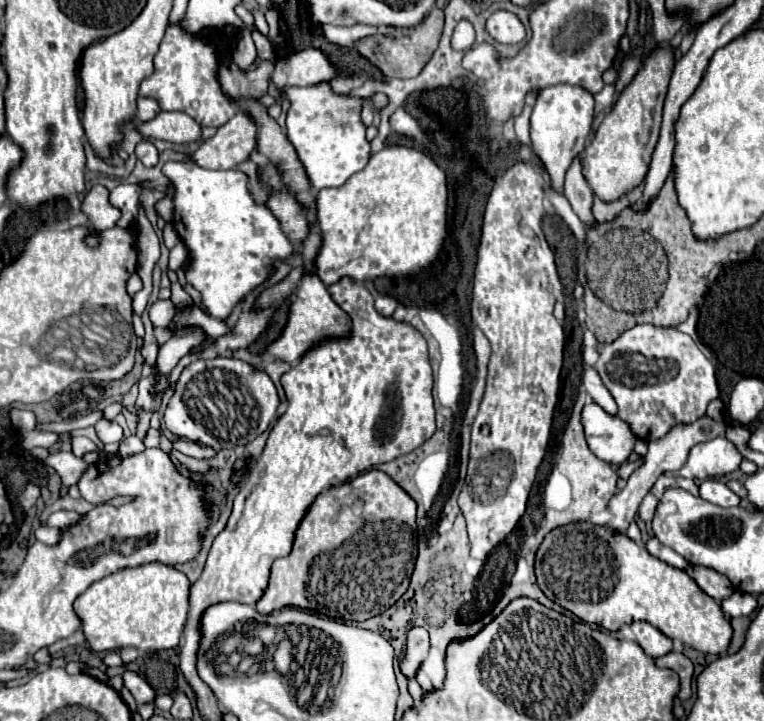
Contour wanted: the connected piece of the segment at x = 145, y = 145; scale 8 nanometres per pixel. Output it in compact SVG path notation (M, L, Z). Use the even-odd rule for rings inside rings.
M144 139L136 145L136 157L146 165L146 167L154 167L158 163L158 149L154 147L152 141Z

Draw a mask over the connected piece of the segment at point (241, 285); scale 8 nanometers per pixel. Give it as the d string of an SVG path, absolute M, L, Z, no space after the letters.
M192 159L170 161L162 167L162 173L174 185L172 225L188 247L186 281L200 291L202 311L208 317L226 319L242 299L268 279L264 257L276 255L284 261L294 255L294 245L282 233L280 221L270 209L252 199L246 173L204 169Z

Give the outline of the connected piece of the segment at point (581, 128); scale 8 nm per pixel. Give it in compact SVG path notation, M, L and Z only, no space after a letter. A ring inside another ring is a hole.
M554 85L540 91L534 111L532 111L532 149L544 163L544 169L550 175L550 187L556 193L564 193L564 177L570 169L574 157L584 151L586 137L592 129L594 119L594 97L582 87L574 85Z

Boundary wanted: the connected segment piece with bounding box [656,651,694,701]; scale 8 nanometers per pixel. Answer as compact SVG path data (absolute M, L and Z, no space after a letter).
M670 651L662 657L656 659L656 665L658 667L668 667L668 669L674 669L678 675L680 675L680 693L678 693L678 699L680 701L686 701L692 697L692 675L694 675L694 665L692 661L682 655L680 651Z

